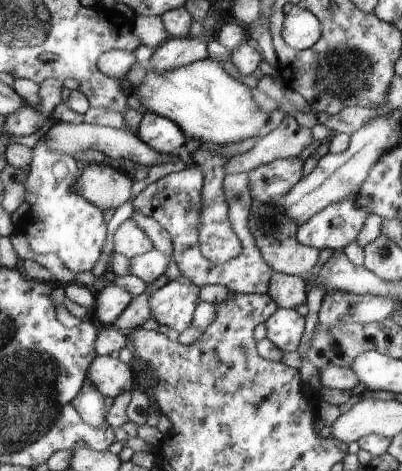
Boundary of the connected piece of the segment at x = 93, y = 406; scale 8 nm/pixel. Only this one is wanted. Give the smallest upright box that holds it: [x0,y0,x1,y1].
[74,379,108,427]

